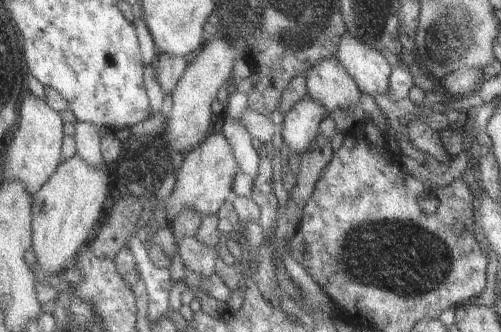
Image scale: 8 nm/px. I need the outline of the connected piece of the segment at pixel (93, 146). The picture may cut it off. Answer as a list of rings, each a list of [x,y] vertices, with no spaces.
[[[78,121],[74,135],[77,144],[77,155],[90,166],[107,166],[102,145],[102,128],[90,122]]]

